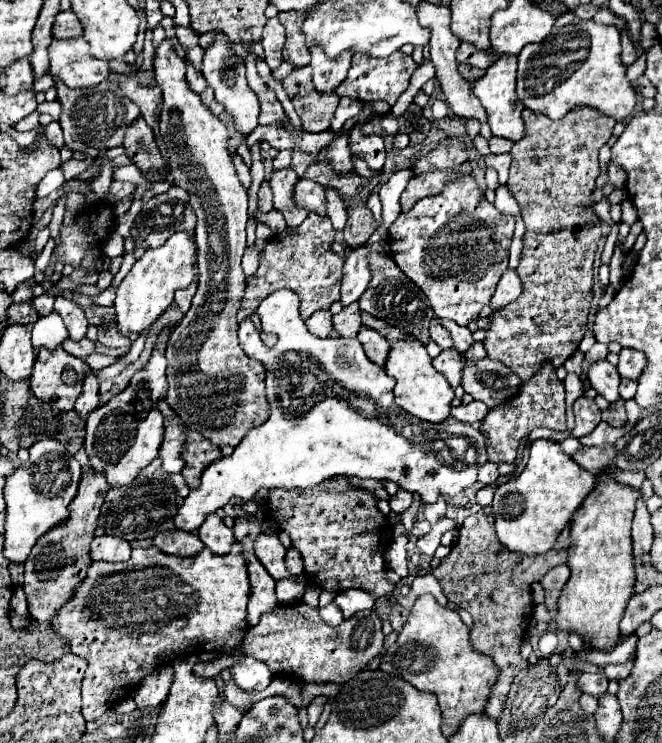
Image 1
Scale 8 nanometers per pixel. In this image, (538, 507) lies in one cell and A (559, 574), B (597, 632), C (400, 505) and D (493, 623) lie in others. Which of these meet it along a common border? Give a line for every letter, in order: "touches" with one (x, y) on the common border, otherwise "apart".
A: apart
B: touches (584, 500)
C: apart
D: touches (508, 548)

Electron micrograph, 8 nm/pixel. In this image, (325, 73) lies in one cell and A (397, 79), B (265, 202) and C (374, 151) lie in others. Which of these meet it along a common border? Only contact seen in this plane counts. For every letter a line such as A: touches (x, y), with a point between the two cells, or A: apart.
A: touches (347, 73)
B: apart
C: apart

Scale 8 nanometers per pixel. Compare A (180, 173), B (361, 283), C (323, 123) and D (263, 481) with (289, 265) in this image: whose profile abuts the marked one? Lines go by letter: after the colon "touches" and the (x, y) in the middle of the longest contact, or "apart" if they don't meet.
A: touches (240, 300)
B: touches (341, 280)
C: apart
D: touches (288, 289)

